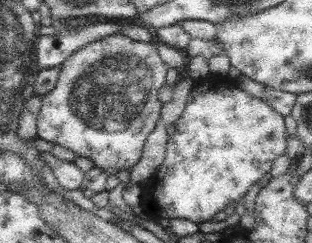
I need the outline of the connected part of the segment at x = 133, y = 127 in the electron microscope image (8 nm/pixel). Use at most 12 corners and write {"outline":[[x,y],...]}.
{"outline":[[155,41],[80,47],[37,138],[116,175],[172,99]]}

